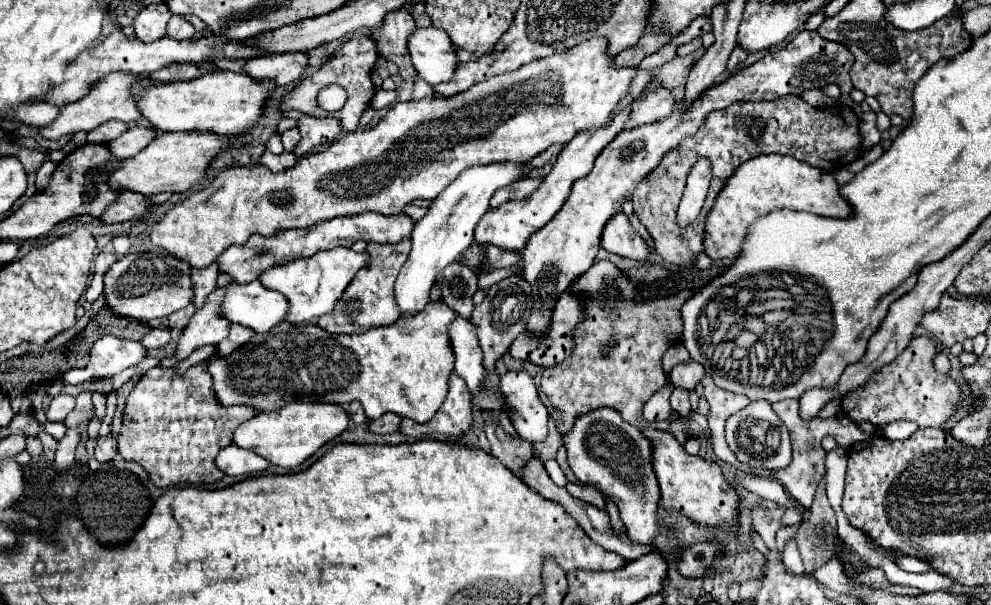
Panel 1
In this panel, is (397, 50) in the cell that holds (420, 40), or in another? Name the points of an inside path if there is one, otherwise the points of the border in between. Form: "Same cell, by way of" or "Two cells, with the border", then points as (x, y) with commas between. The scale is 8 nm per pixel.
Two cells, with the border (418, 28), (408, 38), (408, 52), (410, 53), (412, 64), (414, 65), (415, 71), (418, 73), (418, 75)

